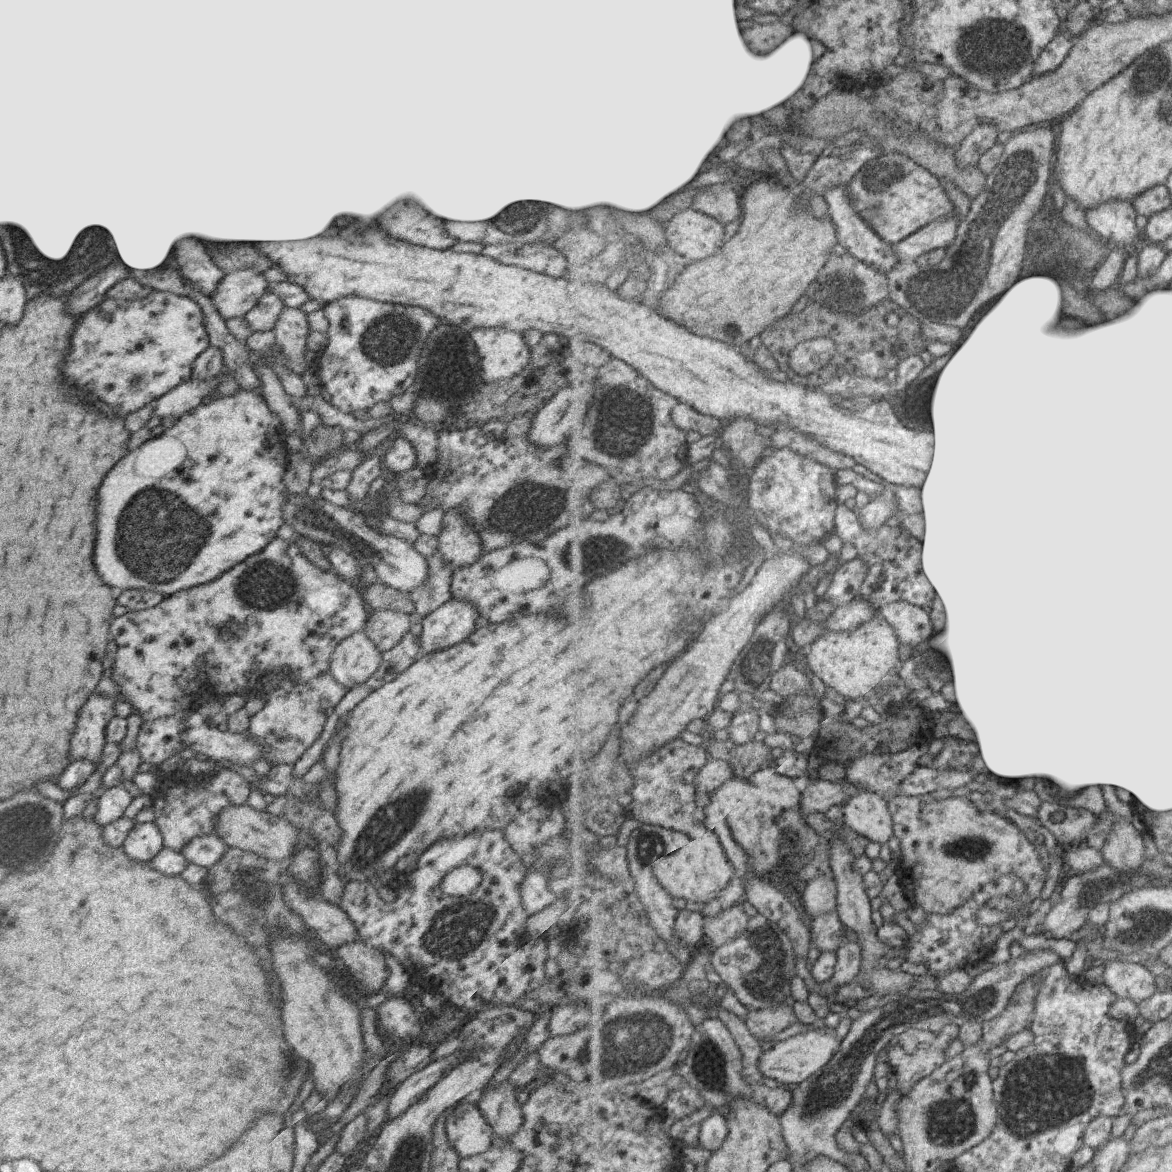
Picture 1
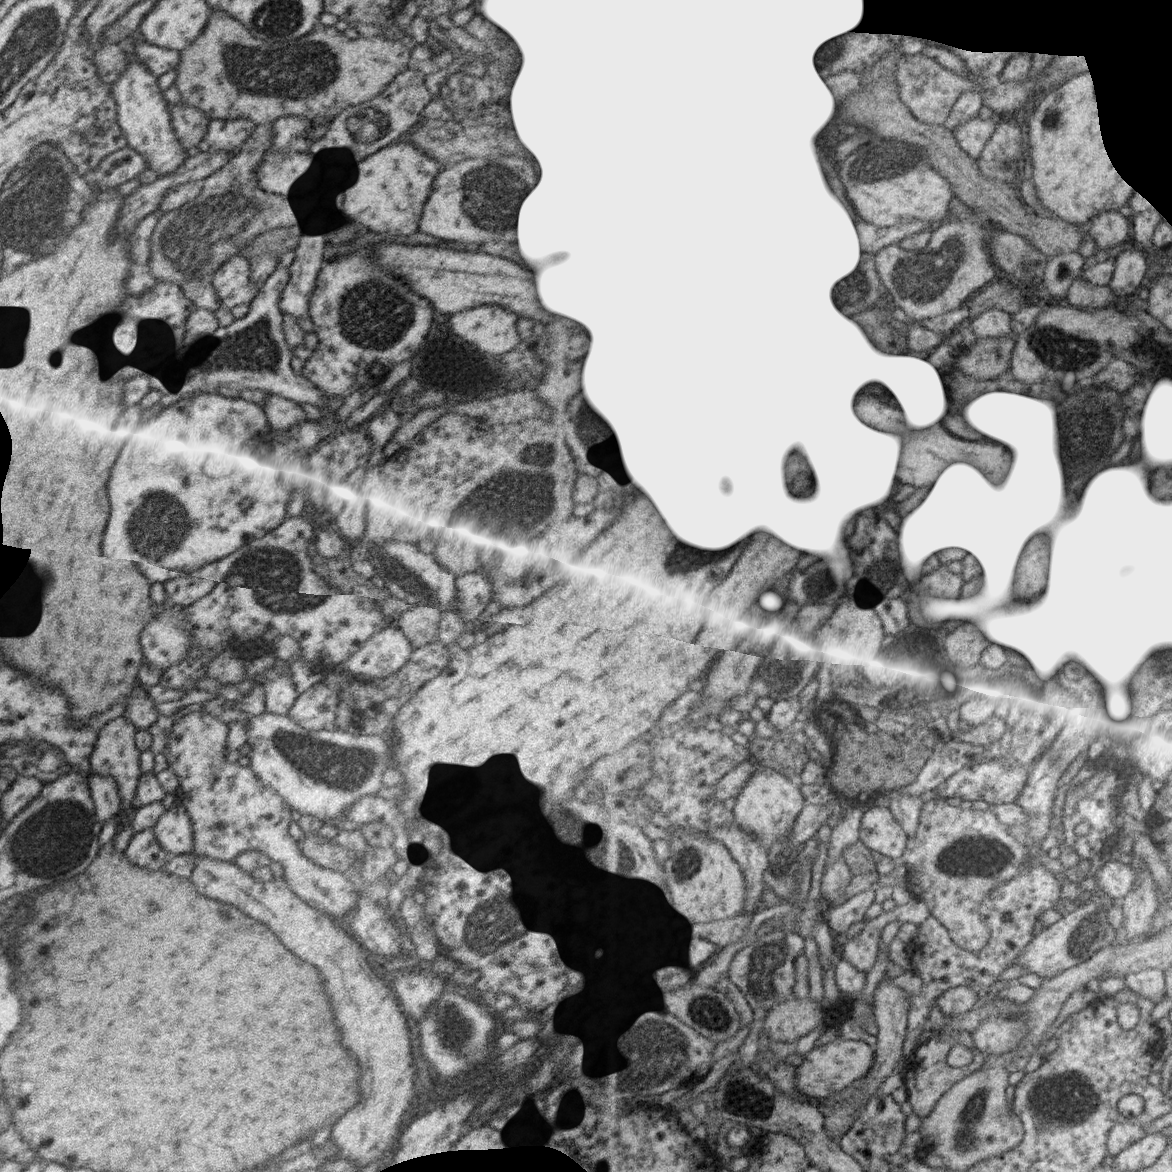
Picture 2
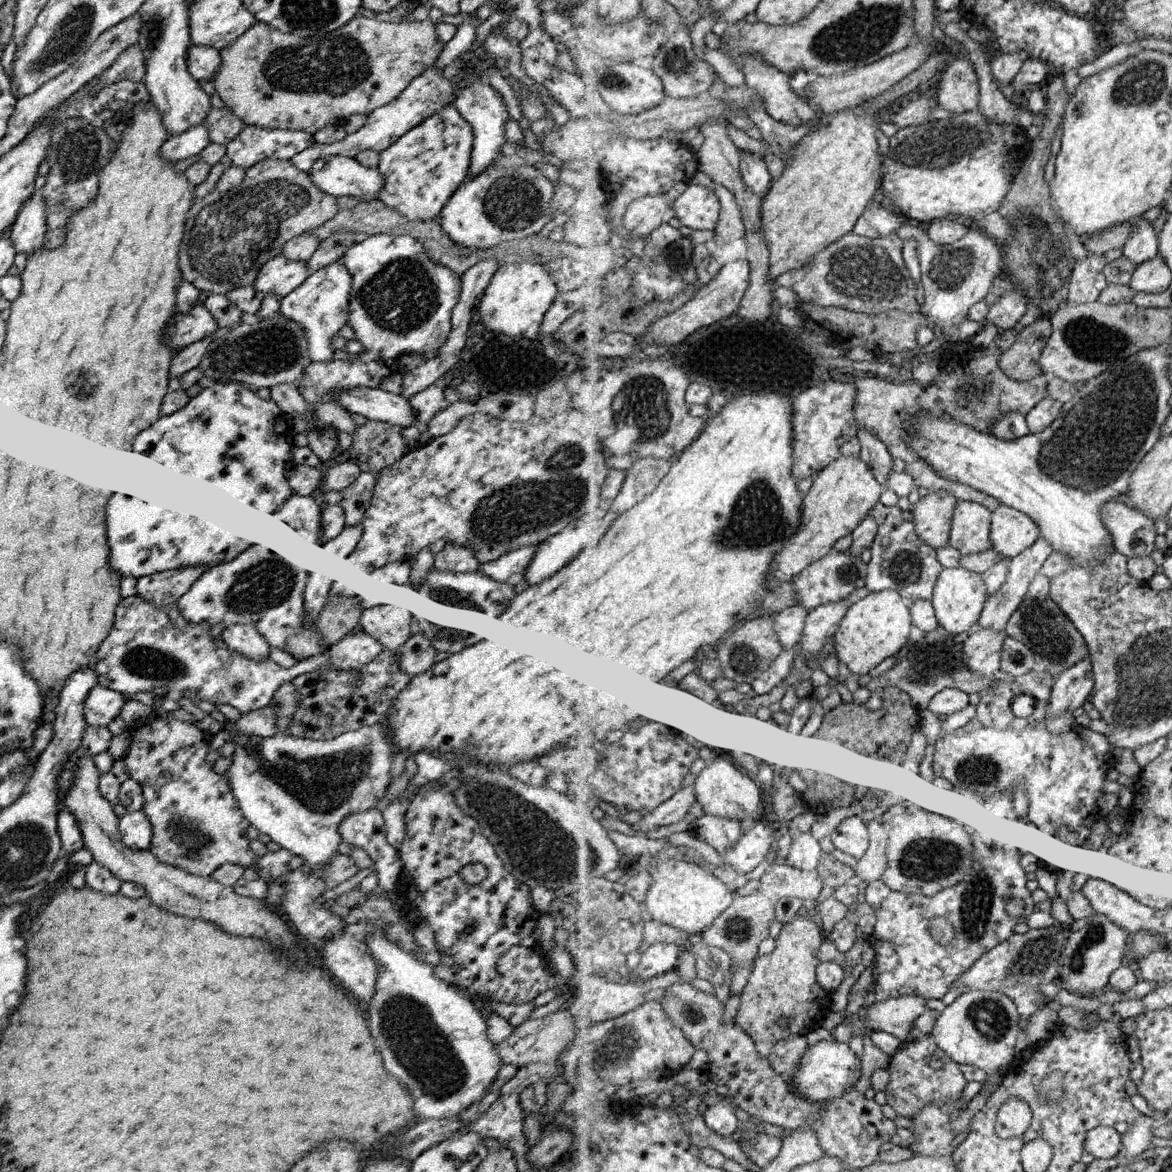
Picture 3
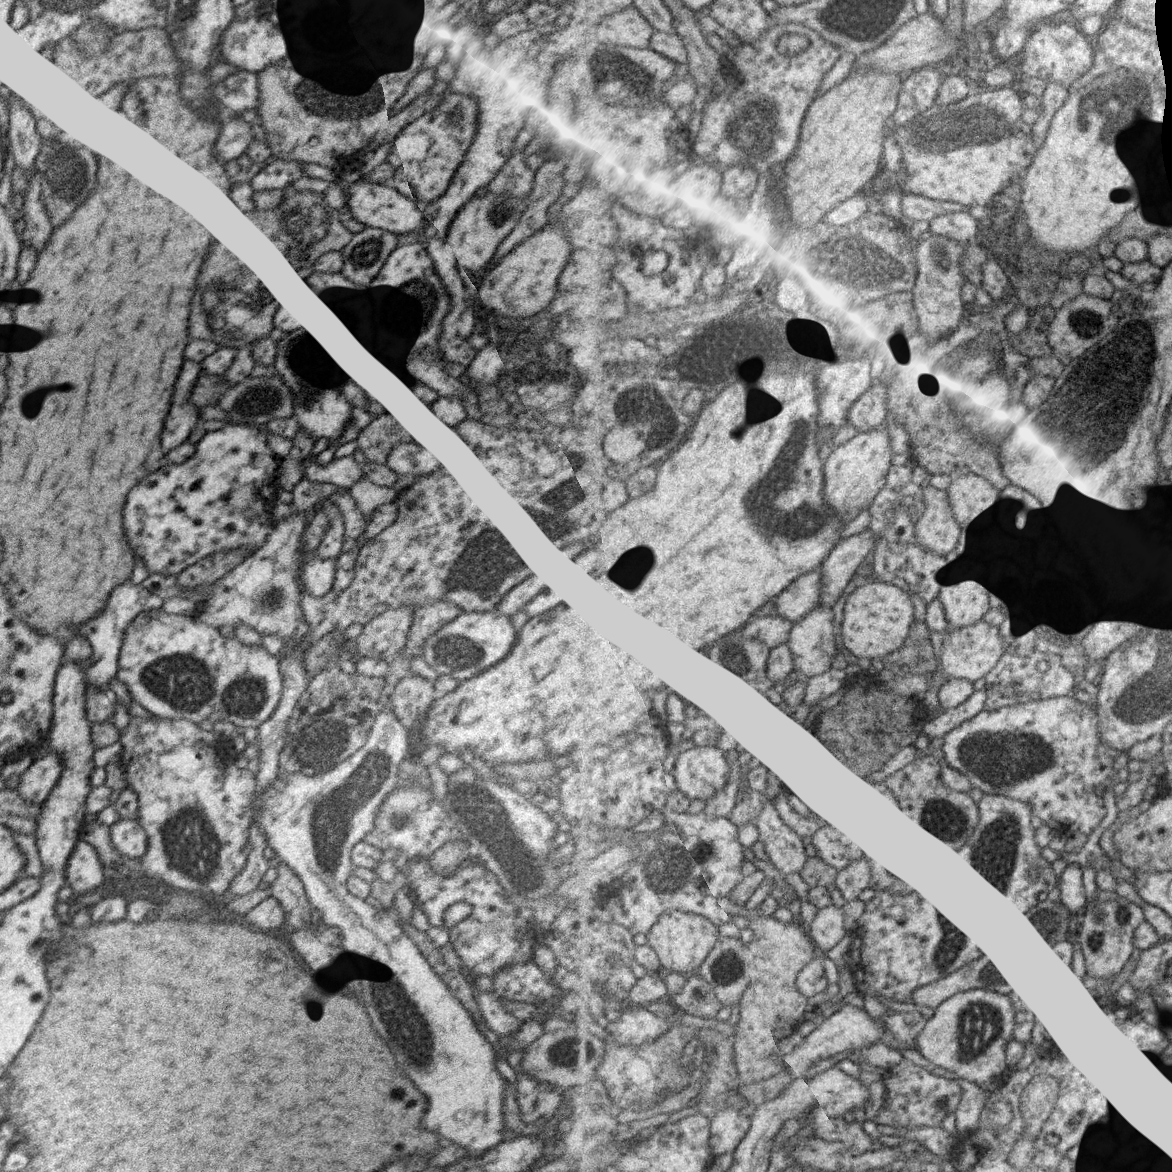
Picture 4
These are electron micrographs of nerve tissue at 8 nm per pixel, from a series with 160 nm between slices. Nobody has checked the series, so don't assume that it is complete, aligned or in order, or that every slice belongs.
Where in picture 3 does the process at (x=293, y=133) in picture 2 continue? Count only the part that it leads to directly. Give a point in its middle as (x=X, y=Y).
(x=253, y=145)

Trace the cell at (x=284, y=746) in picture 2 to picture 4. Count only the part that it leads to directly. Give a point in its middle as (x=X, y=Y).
(x=312, y=823)

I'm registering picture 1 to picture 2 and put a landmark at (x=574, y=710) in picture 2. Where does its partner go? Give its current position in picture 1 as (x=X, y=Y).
(x=539, y=712)

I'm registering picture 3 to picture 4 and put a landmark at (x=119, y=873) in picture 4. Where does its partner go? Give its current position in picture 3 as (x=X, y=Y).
(x=112, y=860)

